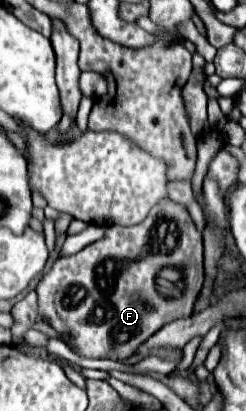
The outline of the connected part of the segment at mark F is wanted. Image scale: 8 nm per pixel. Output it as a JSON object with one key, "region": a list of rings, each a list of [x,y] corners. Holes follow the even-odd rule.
{"region":[[[163,200],[163,202],[159,202],[159,204],[155,204],[155,206],[151,208],[149,216],[147,216],[143,222],[133,224],[133,226],[119,226],[119,224],[107,226],[107,228],[105,228],[105,236],[103,236],[101,240],[97,240],[97,242],[85,246],[81,252],[77,252],[77,254],[73,254],[73,256],[69,256],[69,258],[59,258],[59,260],[53,264],[53,268],[39,280],[35,292],[37,292],[37,298],[39,298],[39,312],[45,316],[45,320],[49,322],[49,326],[55,328],[55,330],[67,340],[67,346],[69,346],[73,352],[77,350],[77,354],[81,354],[81,356],[85,356],[85,358],[127,360],[127,358],[131,358],[131,356],[137,352],[137,348],[139,348],[141,344],[145,344],[161,326],[165,326],[167,322],[173,322],[173,320],[177,320],[177,318],[187,318],[187,316],[193,312],[193,302],[195,302],[195,298],[197,298],[201,286],[203,286],[203,236],[201,236],[201,232],[197,230],[197,226],[195,226],[195,222],[193,222],[193,218],[189,216],[189,212],[187,212],[185,206],[181,206],[181,204],[173,202],[173,200]],[[165,266],[169,266],[169,268],[173,268],[173,270],[179,270],[181,274],[173,272],[173,274],[161,276],[159,272],[161,272]]]}

